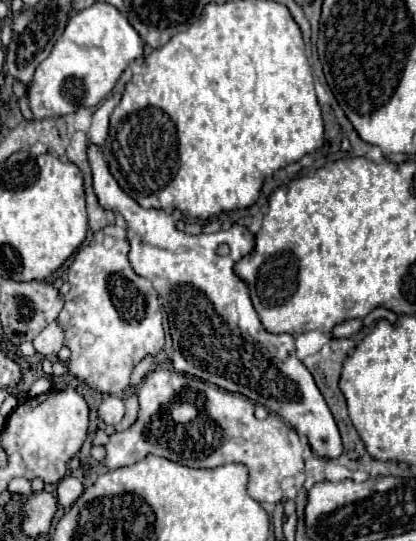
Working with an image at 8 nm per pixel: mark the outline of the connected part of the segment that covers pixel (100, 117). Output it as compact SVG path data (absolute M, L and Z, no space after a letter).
M116 94L116 96L110 96L108 100L104 100L102 106L98 106L98 110L92 116L92 126L88 130L88 142L98 144L98 146L104 144L104 140L108 138L108 118L110 118L114 106L118 104L118 100L120 100L120 96Z

